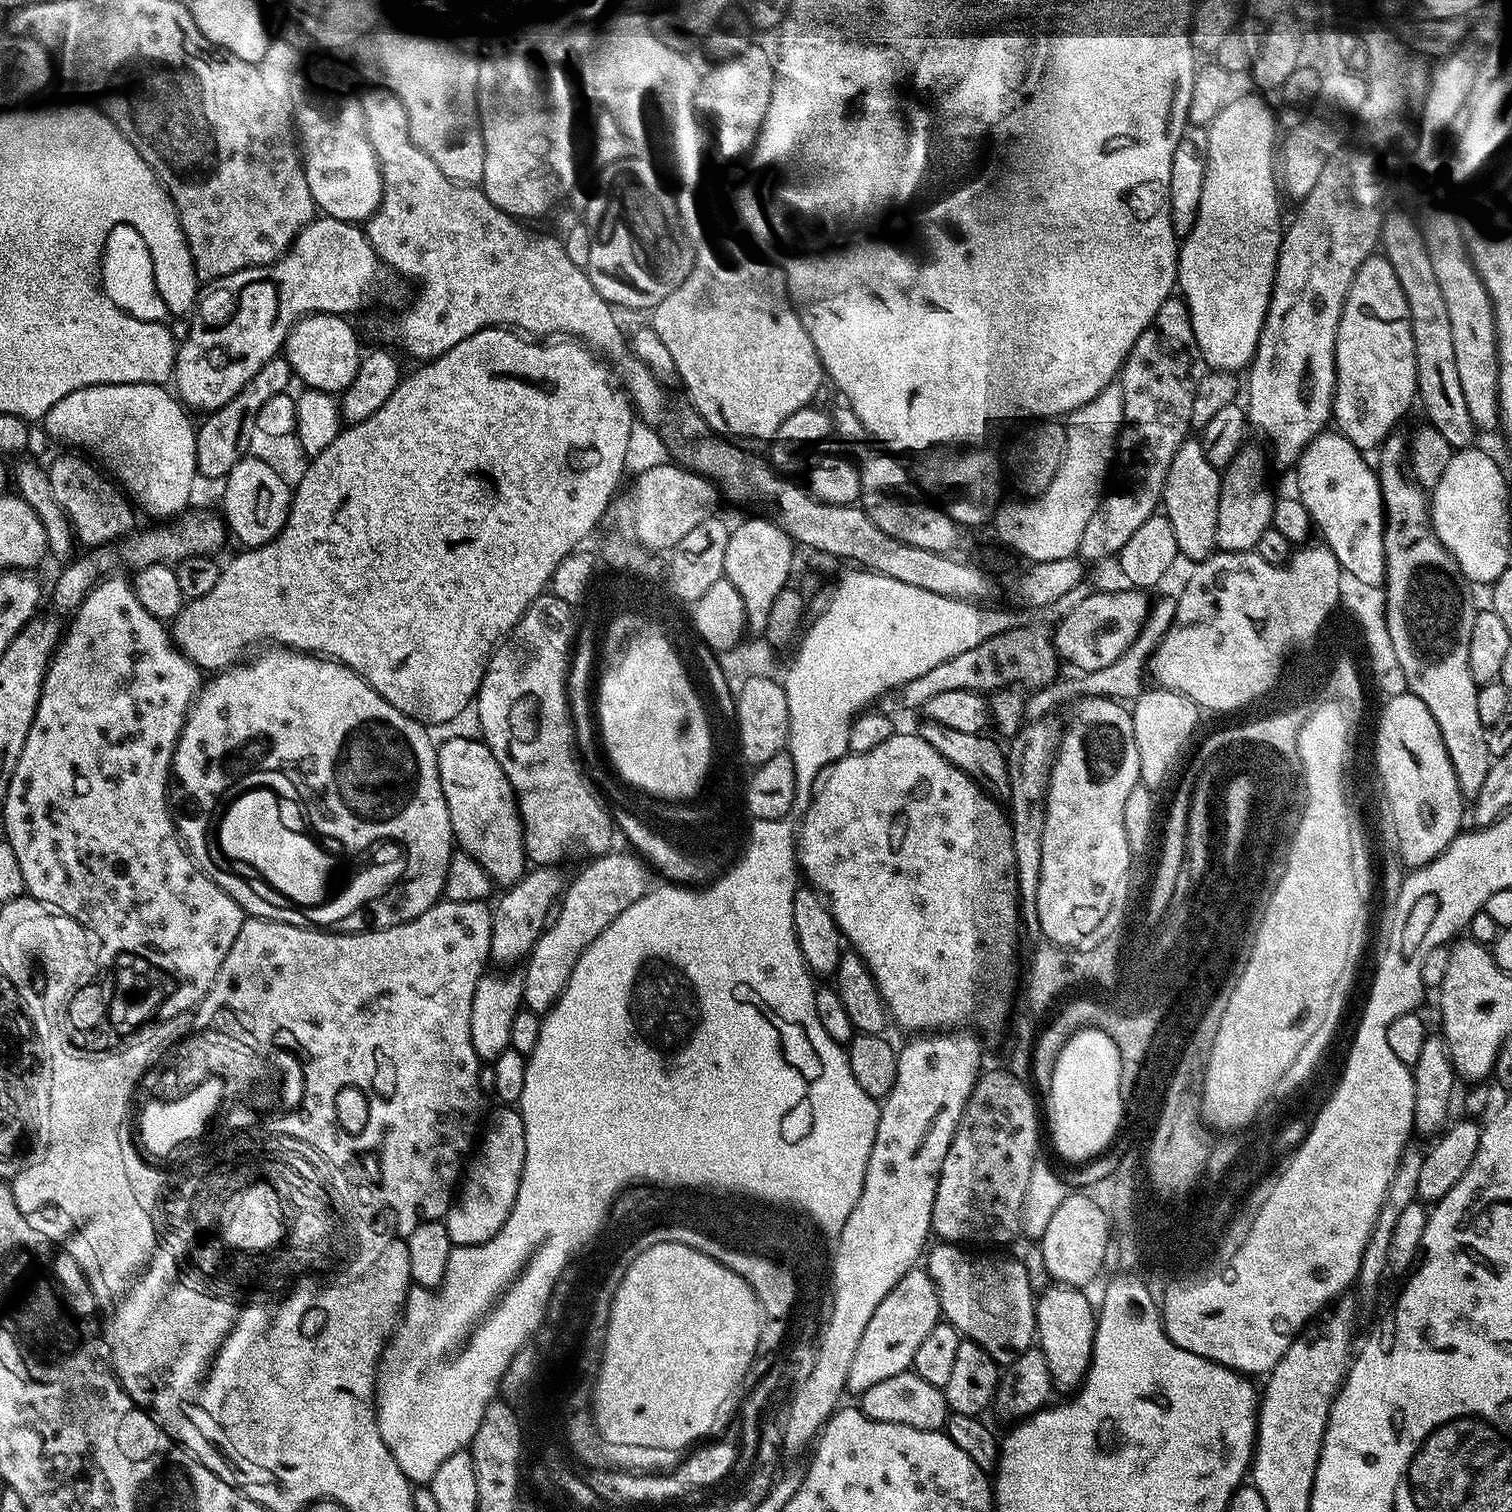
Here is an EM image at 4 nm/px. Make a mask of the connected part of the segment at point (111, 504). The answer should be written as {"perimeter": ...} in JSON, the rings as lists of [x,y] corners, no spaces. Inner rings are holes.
{"perimeter":[[[80,454],[72,455],[76,456],[58,457],[53,464],[47,465],[47,470],[50,490],[54,490],[54,498],[58,498],[58,506],[72,523],[75,539],[79,543],[81,540],[82,543],[88,544],[84,546],[89,549],[94,549],[111,545],[129,535],[137,527],[137,513],[129,497],[91,459]]]}

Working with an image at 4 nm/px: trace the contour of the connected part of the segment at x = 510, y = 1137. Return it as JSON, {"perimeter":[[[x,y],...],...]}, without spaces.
{"perimeter":[[[512,1106],[496,1107],[500,1108],[489,1116],[487,1113],[474,1155],[463,1169],[462,1183],[443,1219],[453,1245],[461,1248],[485,1244],[502,1230],[506,1218],[510,1218],[526,1162],[526,1130],[519,1111]]]}

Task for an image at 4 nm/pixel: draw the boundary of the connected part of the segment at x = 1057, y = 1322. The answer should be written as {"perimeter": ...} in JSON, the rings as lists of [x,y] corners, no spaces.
{"perimeter":[[[1053,1283],[1035,1297],[1036,1322],[1034,1340],[1046,1354],[1046,1366],[1050,1366],[1053,1385],[1064,1394],[1072,1394],[1084,1383],[1084,1375],[1092,1364],[1092,1351],[1096,1337],[1097,1309],[1092,1308],[1085,1293],[1079,1288]]]}

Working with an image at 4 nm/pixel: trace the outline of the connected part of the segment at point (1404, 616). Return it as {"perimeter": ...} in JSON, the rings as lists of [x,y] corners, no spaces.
{"perimeter":[[[1385,442],[1380,445],[1378,475],[1381,497],[1384,500],[1384,544],[1385,544],[1385,616],[1389,626],[1394,654],[1397,655],[1399,675],[1404,675],[1407,691],[1426,702],[1426,710],[1434,714],[1446,754],[1454,766],[1460,794],[1475,798],[1490,774],[1494,757],[1486,750],[1486,725],[1478,715],[1478,694],[1474,674],[1470,674],[1470,630],[1474,630],[1474,618],[1478,605],[1468,593],[1469,585],[1460,572],[1454,556],[1444,548],[1429,523],[1429,497],[1425,489],[1406,475],[1406,448],[1400,444]]]}

